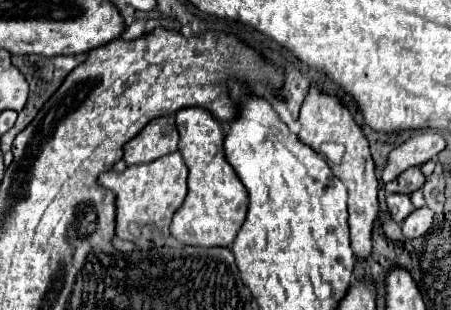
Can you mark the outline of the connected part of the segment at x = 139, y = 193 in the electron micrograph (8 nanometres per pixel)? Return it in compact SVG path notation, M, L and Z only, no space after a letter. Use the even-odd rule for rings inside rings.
M173 152L147 164L129 166L125 172L103 172L99 176L99 184L111 188L117 194L117 236L135 242L143 250L151 250L163 246L169 238L171 218L187 196L187 166L181 158L181 152ZM129 222L135 222L139 226L139 238L127 232Z

